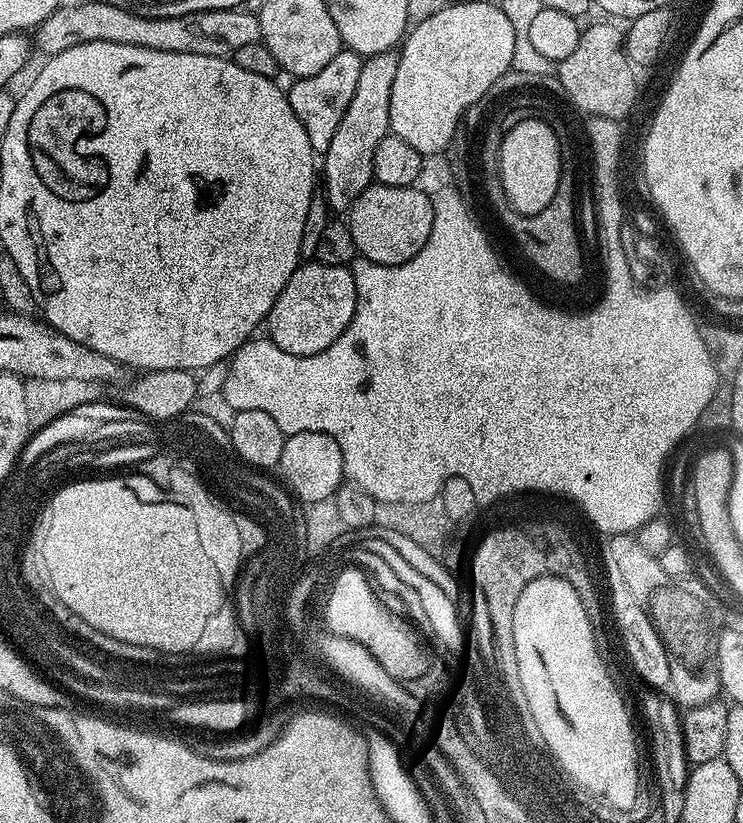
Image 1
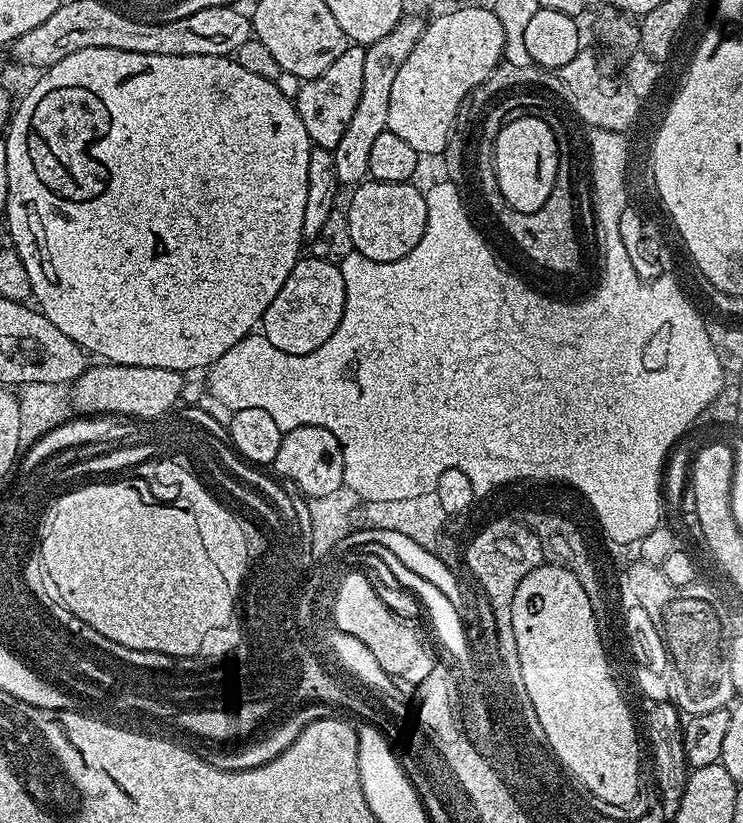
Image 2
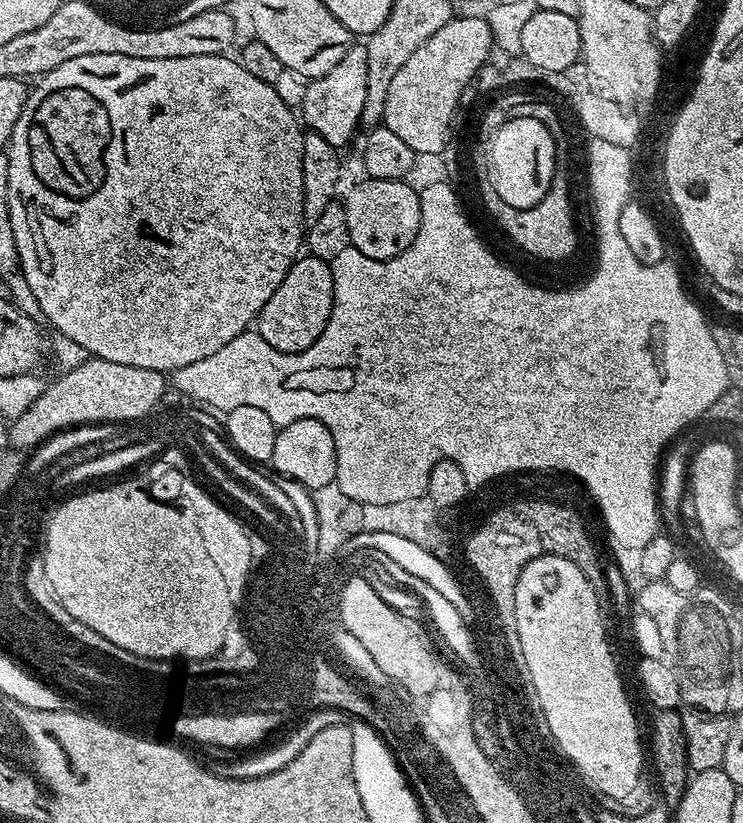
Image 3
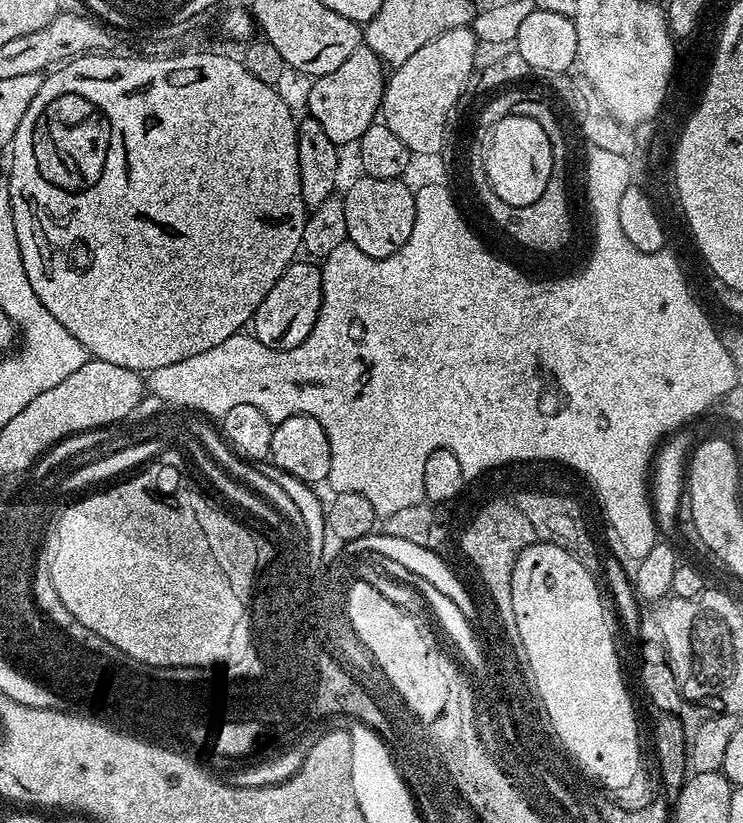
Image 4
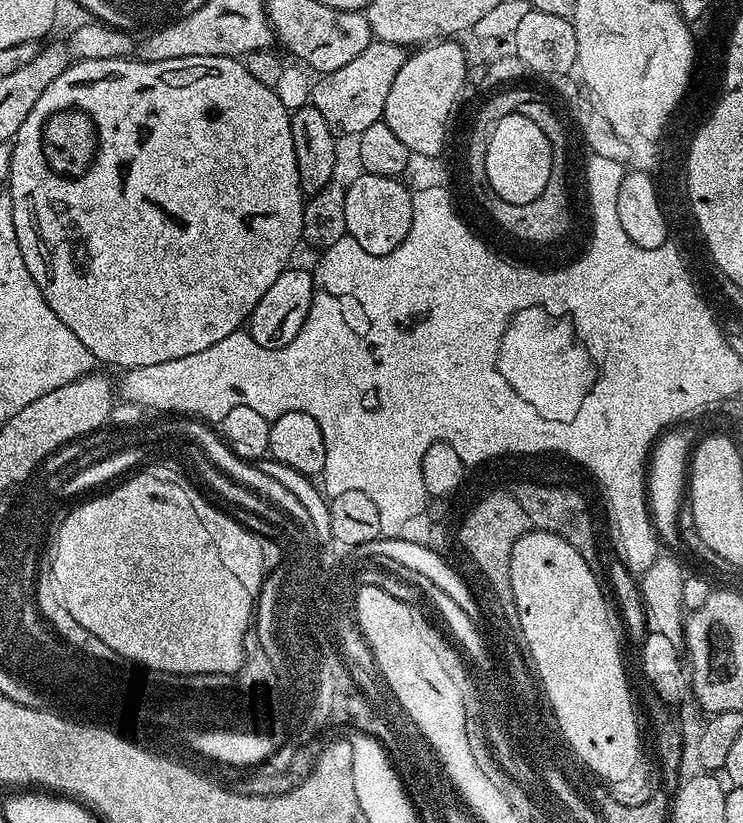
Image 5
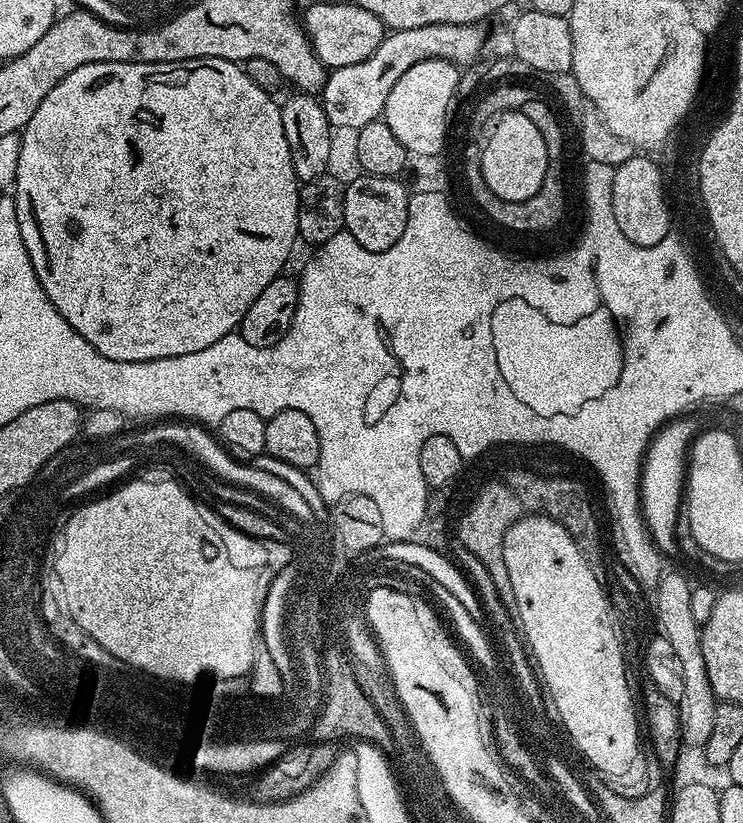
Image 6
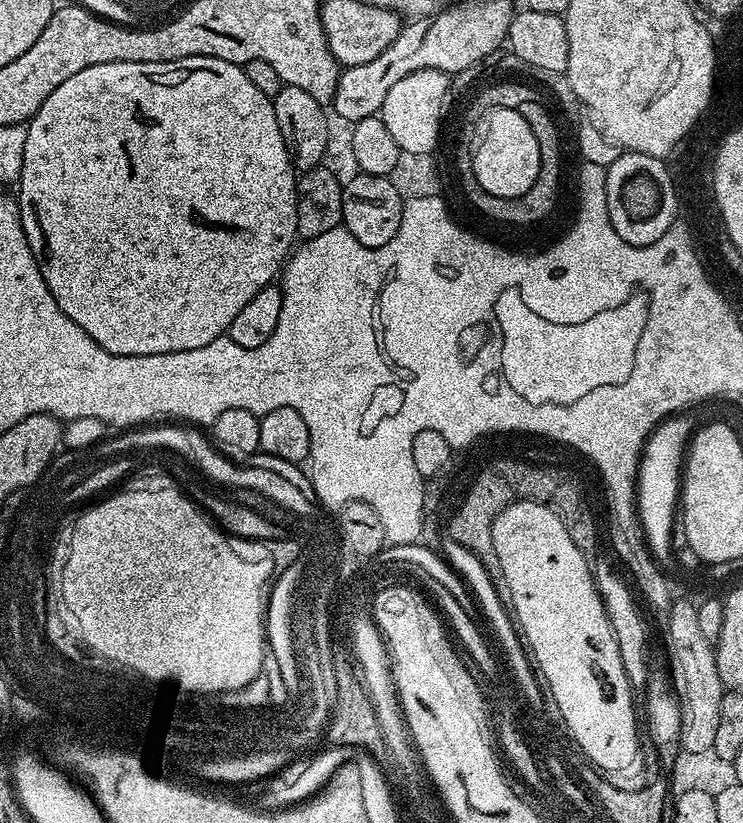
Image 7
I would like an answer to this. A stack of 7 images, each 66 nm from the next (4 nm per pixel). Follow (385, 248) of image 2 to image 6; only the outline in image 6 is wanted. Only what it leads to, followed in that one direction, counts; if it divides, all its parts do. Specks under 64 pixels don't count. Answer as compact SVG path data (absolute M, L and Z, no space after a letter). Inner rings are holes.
M363 174L344 185L344 227L354 234L358 246L371 252L385 252L402 238L408 217L409 189L405 181L391 176Z

